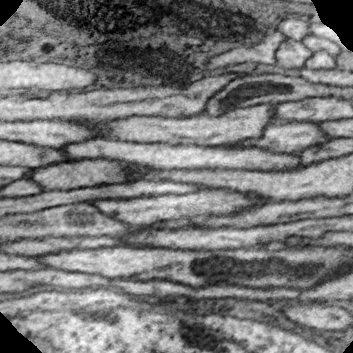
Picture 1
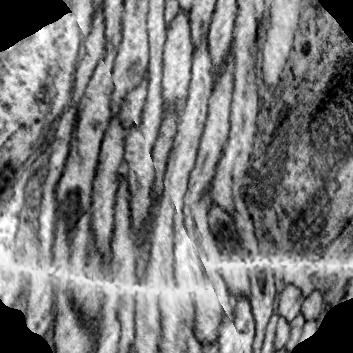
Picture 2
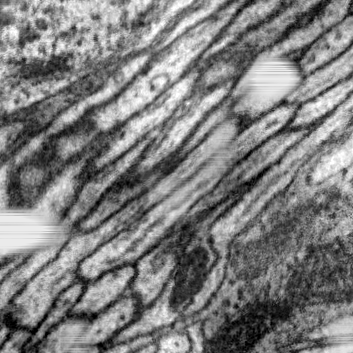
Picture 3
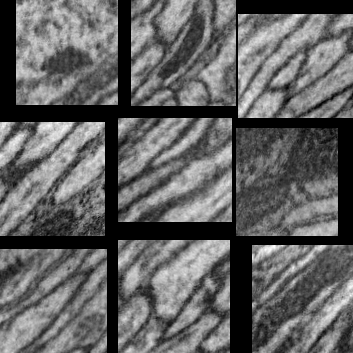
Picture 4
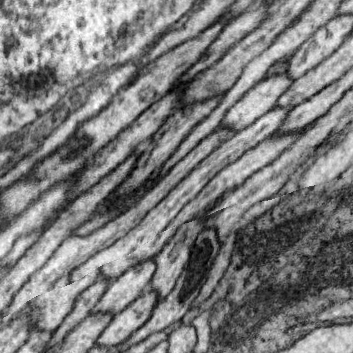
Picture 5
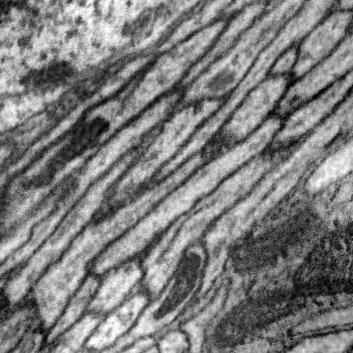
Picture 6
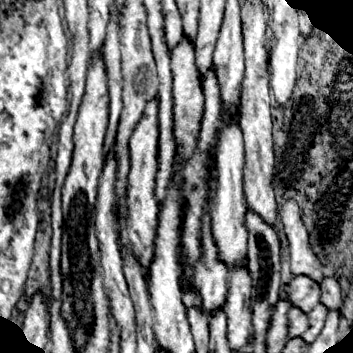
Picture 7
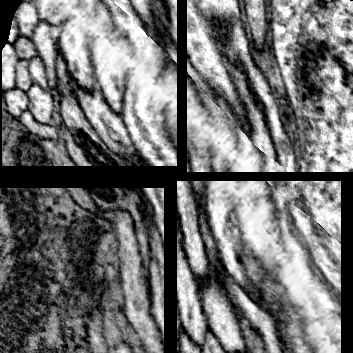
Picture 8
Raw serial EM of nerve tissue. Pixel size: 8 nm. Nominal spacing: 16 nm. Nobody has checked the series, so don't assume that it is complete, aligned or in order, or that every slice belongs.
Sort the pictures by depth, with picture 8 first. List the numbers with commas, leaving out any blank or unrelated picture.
8, 3, 5, 2, 6, 1, 4, 7

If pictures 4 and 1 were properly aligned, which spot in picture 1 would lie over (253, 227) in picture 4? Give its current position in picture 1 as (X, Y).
(219, 5)

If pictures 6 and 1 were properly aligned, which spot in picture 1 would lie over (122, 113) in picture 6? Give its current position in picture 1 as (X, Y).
(174, 260)

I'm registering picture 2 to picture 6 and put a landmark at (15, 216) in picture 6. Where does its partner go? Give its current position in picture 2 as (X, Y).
(95, 319)

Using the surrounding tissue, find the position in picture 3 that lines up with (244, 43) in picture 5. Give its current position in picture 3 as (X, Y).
(257, 31)

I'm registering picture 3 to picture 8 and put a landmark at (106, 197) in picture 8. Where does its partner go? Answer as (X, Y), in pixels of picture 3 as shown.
(204, 254)

